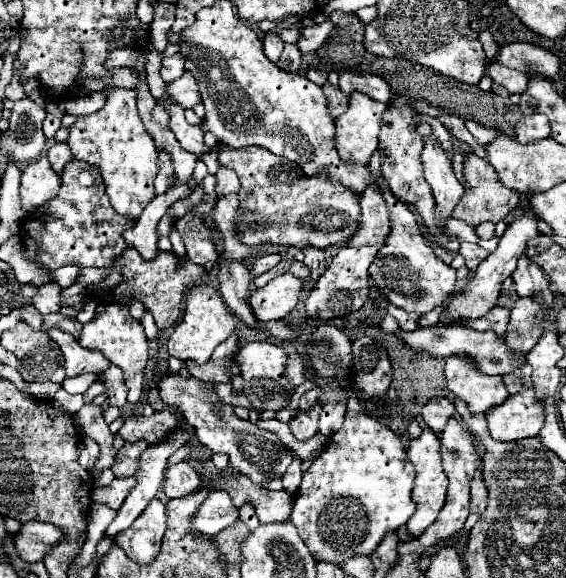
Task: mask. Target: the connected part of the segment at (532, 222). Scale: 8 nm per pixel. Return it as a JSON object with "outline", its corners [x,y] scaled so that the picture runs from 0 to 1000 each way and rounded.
{"outline":[[[920,372],[917,379],[910,379],[889,403],[878,431],[871,438],[864,438],[857,445],[857,452],[846,458],[843,472],[836,476],[836,483],[825,490],[825,497],[797,517],[790,538],[779,545],[779,559],[790,562],[793,555],[807,555],[807,552],[843,552],[850,545],[857,545],[867,531],[878,528],[878,514],[882,514],[882,503],[885,503],[885,490],[903,479],[906,465],[913,462],[913,452],[917,445],[928,438],[928,427],[931,420],[952,407],[952,396],[949,396],[949,386],[952,386],[952,375],[949,372]]]}

